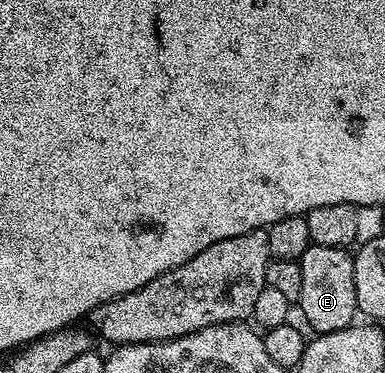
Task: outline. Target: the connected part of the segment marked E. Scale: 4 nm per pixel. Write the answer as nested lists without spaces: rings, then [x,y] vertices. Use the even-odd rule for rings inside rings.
[[[311,243],[300,260],[300,277],[302,278],[300,308],[302,307],[302,315],[306,318],[305,326],[307,328],[310,326],[311,332],[320,335],[332,333],[355,322],[359,309],[356,305],[354,256],[347,248]]]

